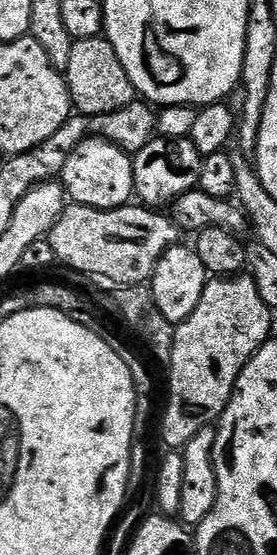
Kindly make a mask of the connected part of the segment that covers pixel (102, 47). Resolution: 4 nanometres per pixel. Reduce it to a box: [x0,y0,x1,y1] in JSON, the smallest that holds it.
[65,37,137,115]

